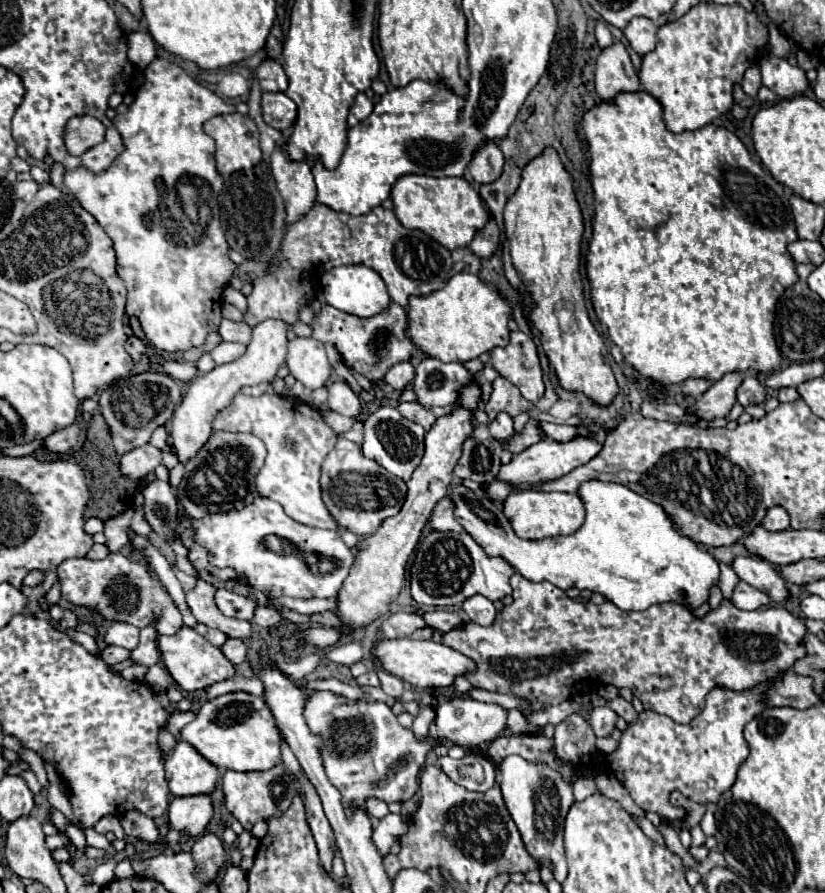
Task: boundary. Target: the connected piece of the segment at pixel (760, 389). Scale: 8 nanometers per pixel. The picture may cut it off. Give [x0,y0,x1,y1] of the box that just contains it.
[738,376,766,406]

